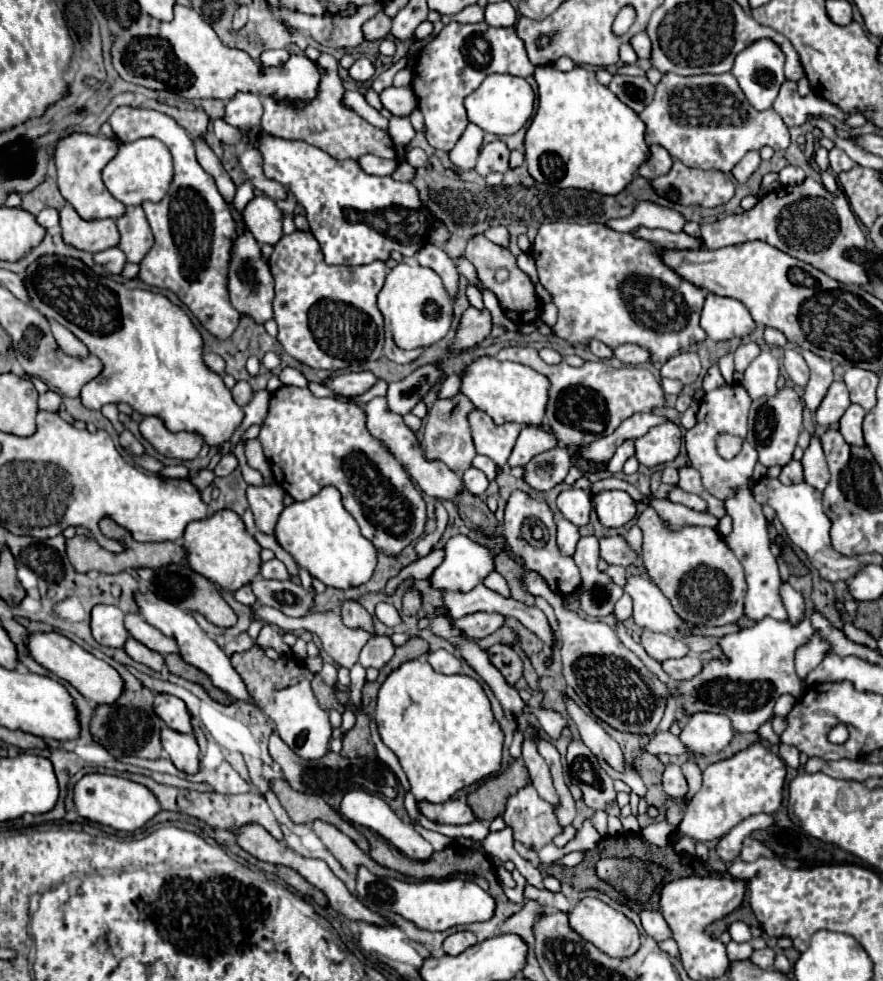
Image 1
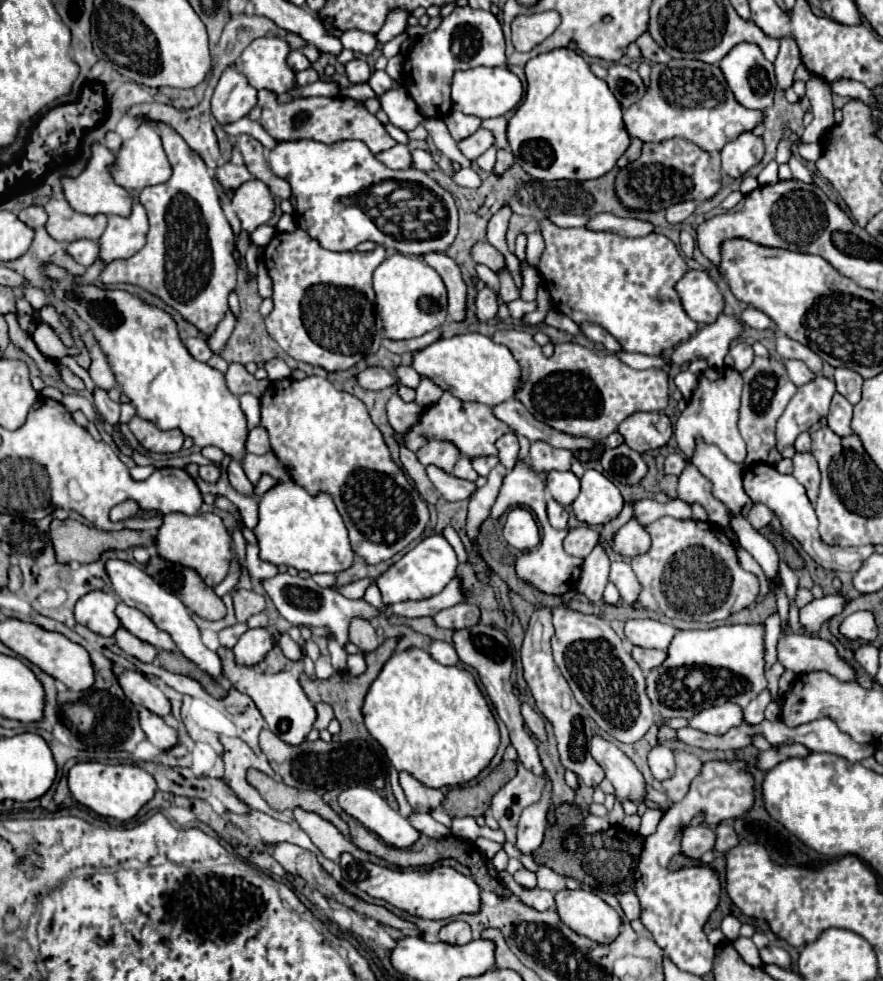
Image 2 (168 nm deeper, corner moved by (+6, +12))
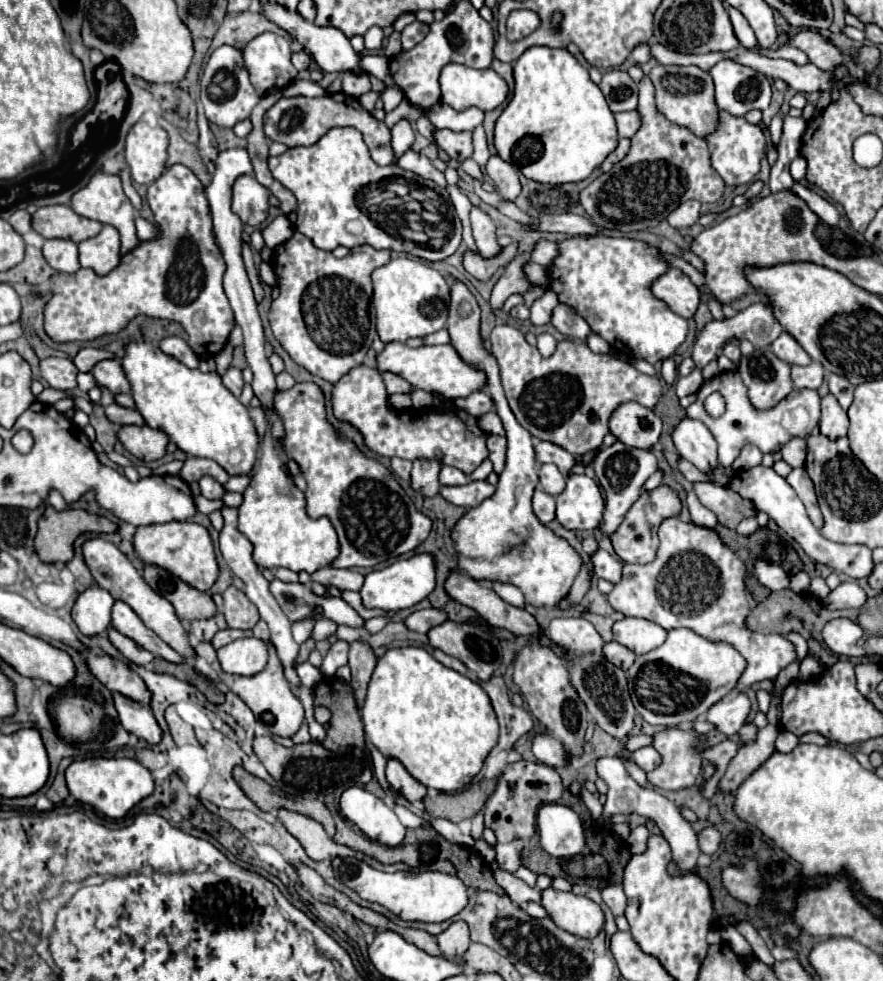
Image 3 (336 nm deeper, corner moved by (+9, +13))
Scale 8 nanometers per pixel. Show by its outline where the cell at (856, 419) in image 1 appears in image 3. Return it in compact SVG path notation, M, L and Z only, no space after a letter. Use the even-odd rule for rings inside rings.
M827 393L821 399L821 421L819 421L821 435L829 439L839 439L847 435L847 427L849 427L847 413L841 409L837 399L831 393Z

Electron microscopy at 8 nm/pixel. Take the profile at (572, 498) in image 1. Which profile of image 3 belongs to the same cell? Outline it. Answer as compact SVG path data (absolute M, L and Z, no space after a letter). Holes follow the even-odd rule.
M551 463L541 465L539 469L539 485L543 491L547 491L549 495L559 495L565 489L565 477L559 473L559 469Z

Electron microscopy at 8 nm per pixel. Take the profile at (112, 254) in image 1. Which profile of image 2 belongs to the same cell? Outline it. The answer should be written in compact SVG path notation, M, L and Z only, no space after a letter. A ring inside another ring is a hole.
M76 240L66 244L66 250L74 256L76 262L84 266L92 266L100 256L100 246L96 240Z

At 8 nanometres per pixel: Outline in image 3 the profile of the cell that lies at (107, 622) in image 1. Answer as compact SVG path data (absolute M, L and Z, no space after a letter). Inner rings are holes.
M101 587L85 589L73 605L73 621L83 635L97 635L111 625L111 607L115 599Z

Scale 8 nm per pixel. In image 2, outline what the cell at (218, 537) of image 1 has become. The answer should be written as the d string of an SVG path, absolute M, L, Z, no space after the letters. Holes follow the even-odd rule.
M176 512L164 516L164 524L156 534L156 546L162 558L194 568L208 586L220 584L226 578L232 562L232 536L226 530L222 518L212 512L194 514L194 516Z

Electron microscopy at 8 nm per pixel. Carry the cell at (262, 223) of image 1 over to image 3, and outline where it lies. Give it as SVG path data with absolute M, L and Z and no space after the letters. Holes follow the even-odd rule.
M241 175L233 185L233 211L245 223L259 227L267 219L269 191L253 177Z

